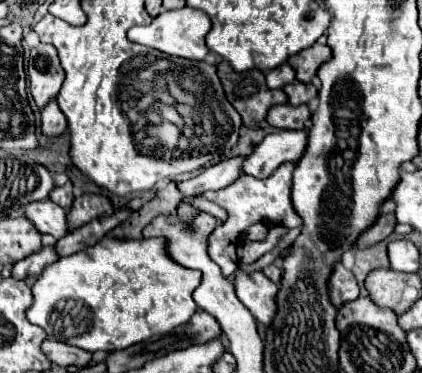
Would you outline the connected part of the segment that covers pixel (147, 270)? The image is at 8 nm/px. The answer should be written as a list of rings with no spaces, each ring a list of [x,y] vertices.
[[[105,237],[89,251],[59,257],[55,263],[47,265],[31,287],[33,303],[25,311],[25,315],[33,325],[39,325],[47,333],[47,337],[55,341],[75,345],[91,353],[99,349],[117,351],[141,343],[151,335],[169,333],[177,325],[189,321],[197,311],[191,293],[195,291],[199,281],[201,273],[181,269],[181,265],[173,265],[173,261],[165,257],[165,241],[157,237],[145,241],[117,241]]]

